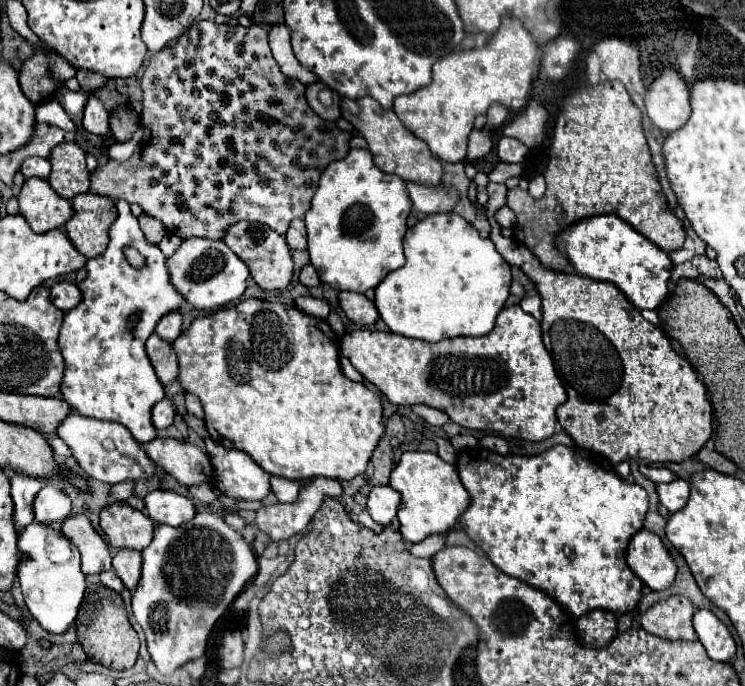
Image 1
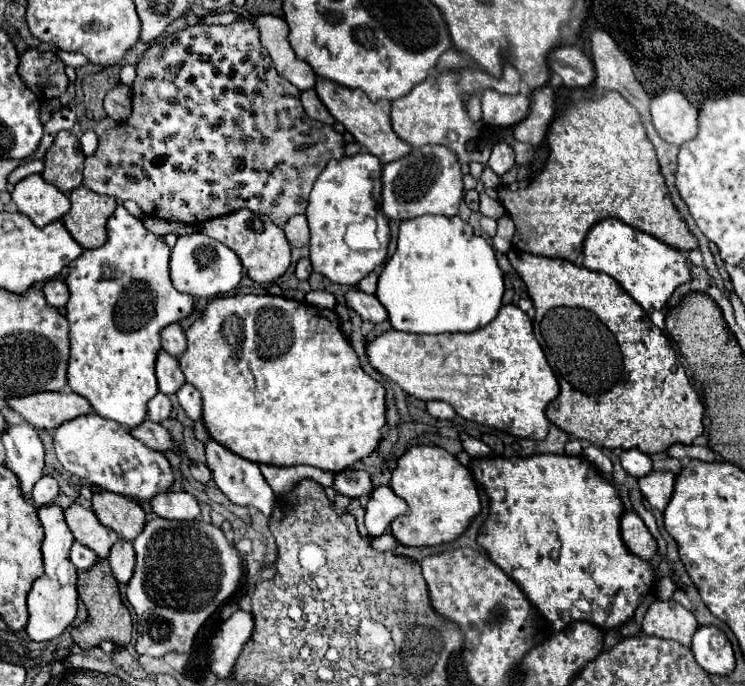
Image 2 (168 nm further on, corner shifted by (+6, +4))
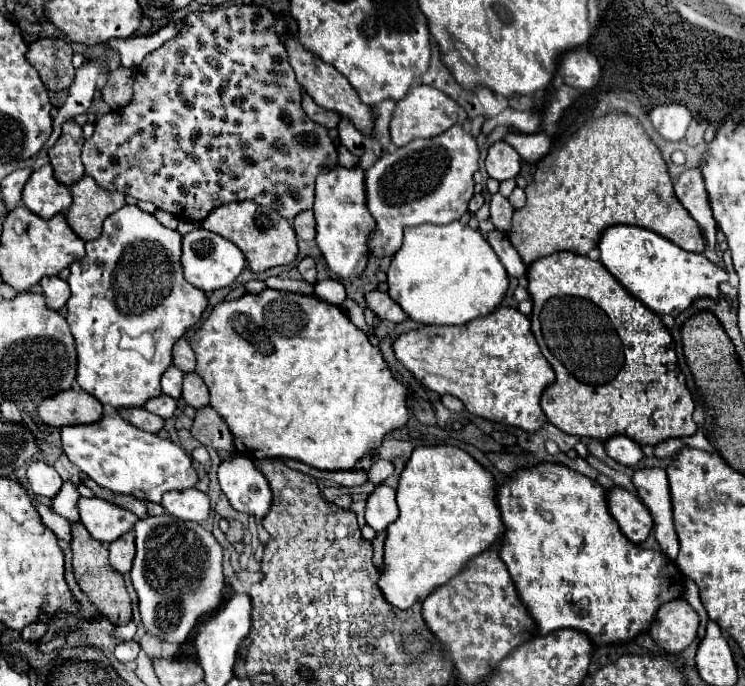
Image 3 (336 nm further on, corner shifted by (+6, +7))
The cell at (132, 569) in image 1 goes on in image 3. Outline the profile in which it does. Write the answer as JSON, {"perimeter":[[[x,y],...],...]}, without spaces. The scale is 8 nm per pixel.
{"perimeter":[[[133,531],[125,533],[123,537],[115,539],[109,545],[109,563],[119,573],[129,573],[129,569],[133,565],[133,557],[135,557],[135,535],[133,535]]]}

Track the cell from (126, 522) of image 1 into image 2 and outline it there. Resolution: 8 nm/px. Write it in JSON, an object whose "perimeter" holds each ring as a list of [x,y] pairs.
{"perimeter":[[[93,488],[93,512],[105,528],[111,528],[123,540],[135,540],[145,526],[145,512],[141,506],[119,494],[111,494],[107,490]]]}

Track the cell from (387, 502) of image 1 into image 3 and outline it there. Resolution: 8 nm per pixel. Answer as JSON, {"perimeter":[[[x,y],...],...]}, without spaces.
{"perimeter":[[[385,483],[379,485],[367,499],[365,521],[375,531],[385,531],[399,517],[399,509],[395,503],[395,489],[387,487]]]}

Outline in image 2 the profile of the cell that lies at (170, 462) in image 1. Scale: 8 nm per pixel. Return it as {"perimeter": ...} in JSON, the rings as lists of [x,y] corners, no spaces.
{"perimeter":[[[145,420],[137,428],[133,428],[131,436],[141,440],[143,444],[147,444],[147,448],[155,448],[157,452],[169,452],[175,448],[175,440],[173,440],[171,432],[151,420]]]}

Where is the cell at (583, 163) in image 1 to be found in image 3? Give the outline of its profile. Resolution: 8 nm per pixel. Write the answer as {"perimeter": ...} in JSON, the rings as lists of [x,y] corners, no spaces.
{"perimeter":[[[607,113],[595,121],[587,121],[563,147],[553,149],[541,163],[537,163],[535,179],[525,187],[527,205],[513,213],[507,239],[517,249],[525,265],[557,251],[573,251],[587,255],[601,237],[601,231],[611,225],[637,225],[669,239],[677,247],[693,253],[703,253],[705,239],[697,221],[681,205],[673,191],[673,181],[659,147],[649,139],[641,123],[623,113]]]}

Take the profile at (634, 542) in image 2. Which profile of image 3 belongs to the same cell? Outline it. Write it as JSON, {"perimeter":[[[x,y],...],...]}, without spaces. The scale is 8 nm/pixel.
{"perimeter":[[[613,487],[607,491],[607,507],[629,541],[643,543],[649,537],[653,529],[653,519],[649,509],[635,493],[623,487]]]}

